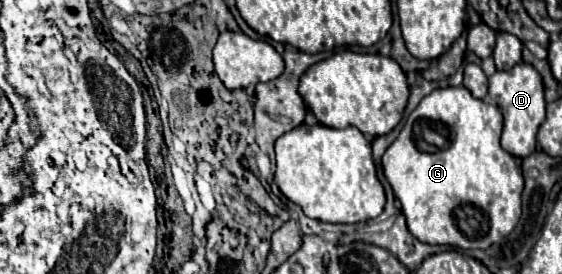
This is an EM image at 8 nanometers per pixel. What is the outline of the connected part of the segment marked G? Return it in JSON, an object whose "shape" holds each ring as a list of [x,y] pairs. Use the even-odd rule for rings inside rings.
{"shape":[[[464,86],[438,88],[432,90],[426,98],[422,98],[416,110],[408,116],[394,144],[382,156],[382,172],[402,204],[402,214],[406,216],[408,230],[410,234],[414,234],[414,238],[426,244],[444,244],[462,250],[470,250],[470,248],[484,250],[500,242],[504,236],[508,236],[514,230],[520,218],[520,196],[524,188],[524,178],[516,160],[502,150],[500,134],[502,134],[500,110],[492,104],[486,104],[484,100],[474,98],[470,90],[466,90]],[[412,120],[432,120],[452,128],[454,134],[448,148],[436,152],[418,150],[412,138]]]}

